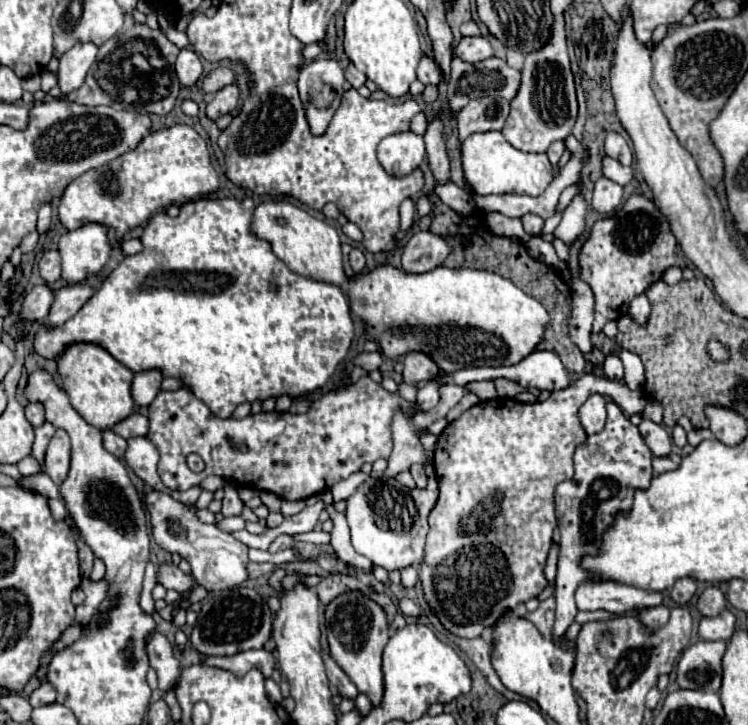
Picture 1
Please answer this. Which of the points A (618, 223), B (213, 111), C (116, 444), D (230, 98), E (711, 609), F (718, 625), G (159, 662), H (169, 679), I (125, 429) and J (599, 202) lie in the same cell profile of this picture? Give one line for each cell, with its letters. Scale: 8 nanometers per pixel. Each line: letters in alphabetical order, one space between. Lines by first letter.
A
B D
C
E
F
G H
I
J

